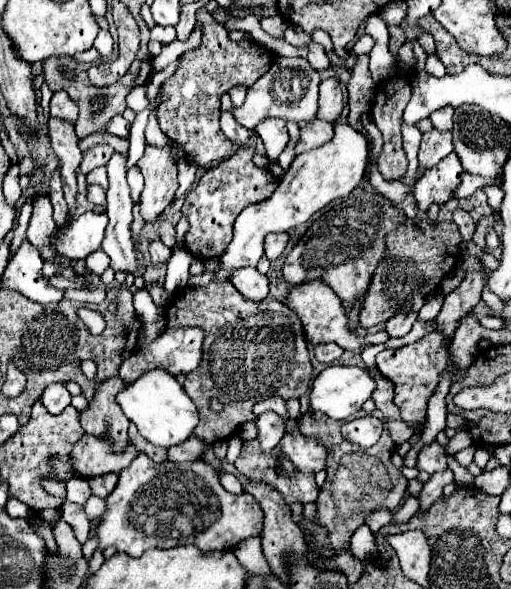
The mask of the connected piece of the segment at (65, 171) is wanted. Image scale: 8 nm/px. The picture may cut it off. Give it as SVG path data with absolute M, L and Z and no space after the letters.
M50 119L50 139L52 147L60 159L60 177L66 195L66 203L70 213L76 207L76 171L82 163L82 151L78 147L78 137L74 133L72 123L64 123L64 119Z

